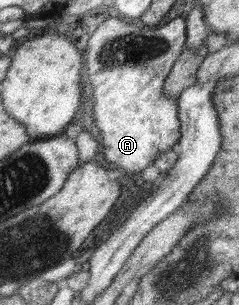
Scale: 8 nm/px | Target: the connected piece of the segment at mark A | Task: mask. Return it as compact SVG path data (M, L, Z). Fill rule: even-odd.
M178 16L163 26L138 28L126 24L120 18L106 18L97 24L90 34L85 48L86 78L92 86L94 104L94 124L101 132L102 156L111 166L122 168L125 172L140 173L146 166L153 164L159 154L170 150L179 139L179 120L177 117L176 98L165 96L162 92L164 80L170 74L173 62L179 57L185 43L185 17Z

